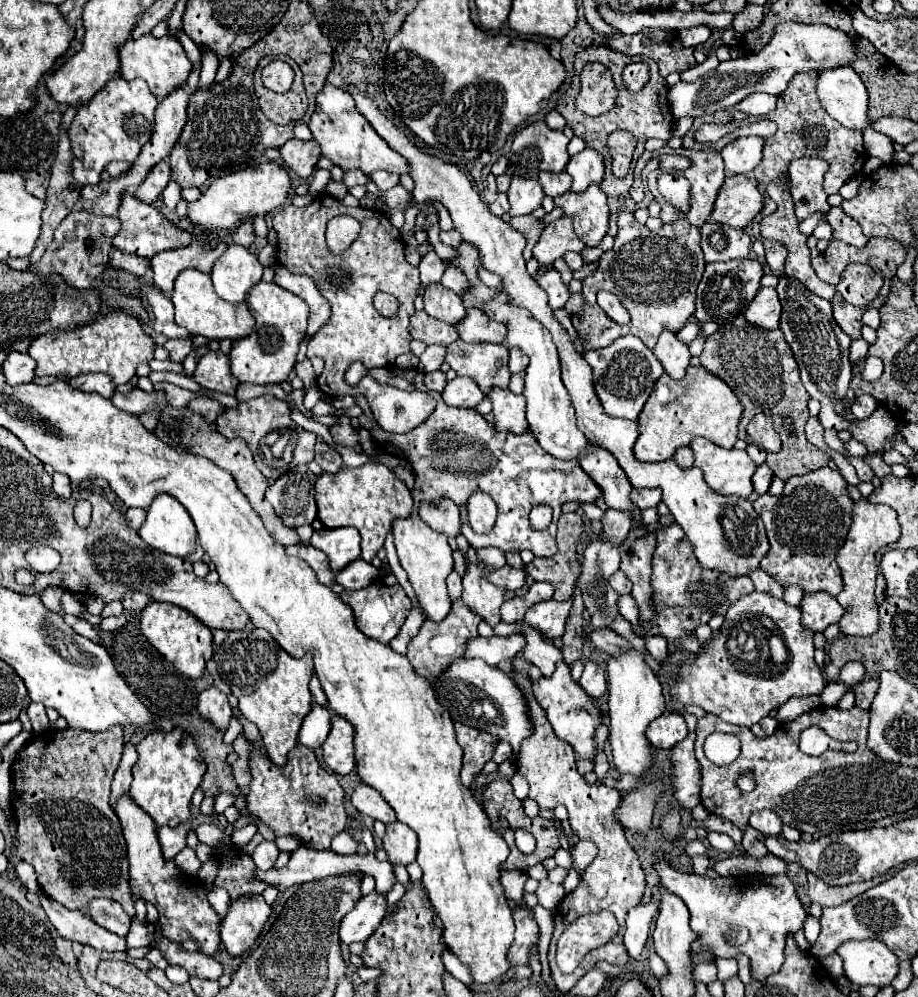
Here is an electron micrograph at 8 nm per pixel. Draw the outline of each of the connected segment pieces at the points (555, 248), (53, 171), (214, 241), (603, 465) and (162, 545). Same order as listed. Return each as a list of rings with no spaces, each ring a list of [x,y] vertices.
[[[562,216],[560,220],[548,224],[534,246],[534,258],[540,266],[552,268],[556,258],[562,258],[566,252],[580,252],[584,242],[574,234],[570,218]]]
[[[60,130],[60,144],[58,144],[58,154],[56,160],[50,168],[50,182],[46,188],[46,206],[42,212],[42,234],[36,242],[34,252],[30,254],[30,262],[38,262],[52,240],[54,230],[58,224],[78,208],[78,194],[80,194],[80,184],[72,178],[70,174],[70,160],[72,160],[72,150],[70,150],[70,140],[64,130]]]
[[[200,236],[186,248],[166,250],[162,254],[156,254],[150,260],[150,266],[154,270],[154,286],[164,294],[172,294],[174,280],[182,270],[196,268],[208,274],[224,250],[226,250],[226,244],[222,240],[214,236],[208,236],[208,238]]]
[[[590,444],[588,454],[580,458],[580,466],[602,488],[608,508],[632,514],[632,532],[646,528],[646,524],[642,522],[642,510],[636,510],[630,502],[630,480],[626,478],[626,474],[622,474],[622,468],[608,450]]]
[[[170,494],[154,498],[138,534],[152,548],[172,556],[186,558],[196,548],[194,522],[186,514],[186,508]]]

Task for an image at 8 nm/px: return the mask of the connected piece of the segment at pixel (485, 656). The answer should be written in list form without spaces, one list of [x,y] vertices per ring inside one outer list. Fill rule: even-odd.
[[[512,634],[506,638],[478,636],[468,642],[464,658],[482,658],[488,666],[498,666],[502,660],[510,660],[518,652],[522,652],[522,646],[526,646],[526,640],[522,638],[522,634]]]

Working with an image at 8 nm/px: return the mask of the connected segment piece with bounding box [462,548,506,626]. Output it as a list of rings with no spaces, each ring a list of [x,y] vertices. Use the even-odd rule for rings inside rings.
[[[468,548],[468,562],[466,562],[466,574],[464,574],[464,592],[462,600],[466,606],[470,606],[476,614],[480,614],[490,626],[496,626],[500,622],[500,606],[506,600],[504,590],[494,586],[486,574],[494,572],[494,566],[482,562],[474,548]]]

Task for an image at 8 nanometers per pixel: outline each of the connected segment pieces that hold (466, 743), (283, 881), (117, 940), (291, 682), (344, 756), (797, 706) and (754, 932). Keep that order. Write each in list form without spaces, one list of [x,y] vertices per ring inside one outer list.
[[[454,724],[456,736],[458,736],[458,744],[464,750],[464,760],[462,760],[462,784],[470,786],[474,776],[484,768],[484,764],[492,758],[492,752],[498,744],[498,740],[492,734],[480,732],[480,730],[470,730],[462,724]]]
[[[300,846],[298,850],[294,850],[290,854],[290,862],[284,866],[284,868],[272,868],[272,870],[266,870],[266,872],[260,872],[260,870],[254,870],[254,878],[258,880],[264,880],[268,886],[274,886],[278,888],[280,892],[284,892],[286,888],[290,886],[296,886],[296,884],[304,884],[304,882],[312,882],[312,880],[320,880],[320,878],[326,878],[326,876],[334,876],[334,874],[344,874],[344,872],[360,872],[360,874],[370,874],[374,880],[376,880],[376,890],[378,892],[388,892],[396,878],[394,878],[394,872],[392,872],[392,864],[390,862],[378,862],[376,856],[370,852],[368,856],[360,856],[360,854],[352,854],[352,856],[340,856],[332,850],[310,850],[310,848],[304,848]]]
[[[38,890],[36,896],[40,900],[40,906],[48,914],[52,926],[58,930],[58,934],[62,934],[62,938],[76,940],[80,944],[92,946],[96,950],[106,950],[106,952],[128,950],[124,936],[116,936],[116,934],[108,932],[106,928],[94,924],[88,914],[84,914],[80,910],[64,908],[56,900],[48,898],[48,894],[44,894],[42,890]]]
[[[252,628],[252,630],[230,632],[230,636],[214,652],[214,662],[218,666],[220,678],[232,688],[232,694],[238,698],[238,708],[242,710],[244,718],[258,726],[268,750],[268,758],[274,764],[284,766],[288,762],[288,752],[298,744],[300,724],[312,708],[312,694],[308,690],[308,682],[312,674],[312,656],[306,654],[304,658],[296,660],[266,630]]]
[[[332,718],[332,730],[322,744],[324,762],[336,774],[350,774],[354,766],[354,726],[342,718]]]
[[[810,696],[810,698],[790,698],[788,702],[784,702],[778,708],[776,720],[778,722],[792,722],[794,718],[798,718],[800,714],[814,710],[816,706],[820,706],[820,696]]]
[[[662,856],[654,868],[660,876],[660,882],[670,892],[680,896],[690,910],[690,928],[698,934],[692,950],[708,946],[716,958],[734,958],[736,954],[746,954],[756,980],[766,980],[770,974],[780,970],[784,962],[786,936],[798,932],[806,920],[806,910],[796,894],[796,886],[786,874],[706,878],[674,870],[662,860]]]

